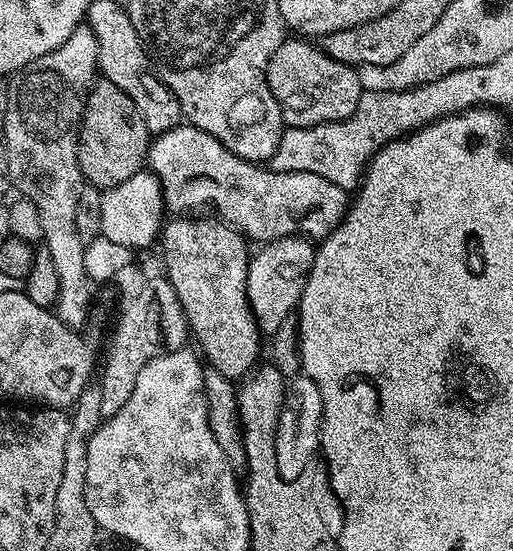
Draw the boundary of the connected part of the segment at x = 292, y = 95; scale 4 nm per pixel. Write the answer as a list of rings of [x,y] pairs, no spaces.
[[[290,37],[279,45],[266,66],[266,80],[286,127],[311,127],[346,119],[356,113],[363,89],[355,68],[332,61],[321,46],[302,37]]]

